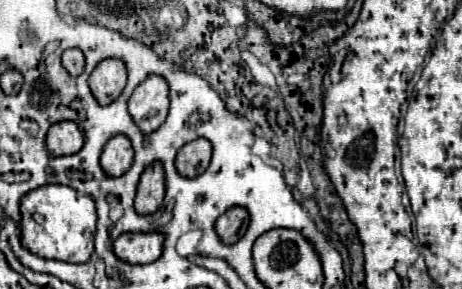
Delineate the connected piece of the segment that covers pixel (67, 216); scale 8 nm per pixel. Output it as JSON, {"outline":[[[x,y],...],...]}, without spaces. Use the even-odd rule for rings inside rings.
{"outline":[[[44,185],[36,191],[24,195],[20,203],[22,211],[22,243],[28,251],[44,257],[58,259],[66,263],[86,263],[94,251],[94,233],[96,233],[96,203],[92,195],[78,193],[68,185]],[[34,213],[44,217],[44,225],[32,219]]]}

